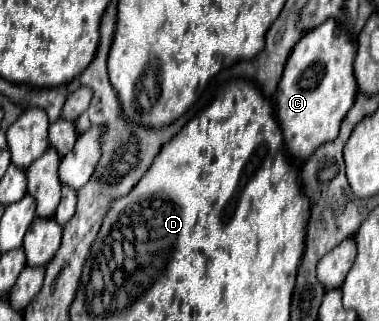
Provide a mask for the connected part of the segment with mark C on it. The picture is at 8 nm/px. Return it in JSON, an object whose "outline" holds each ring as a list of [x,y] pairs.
{"outline":[[[327,19],[321,27],[307,31],[297,47],[293,47],[277,87],[277,119],[285,145],[293,157],[309,159],[317,147],[335,141],[339,125],[353,107],[357,95],[353,77],[355,53],[357,47],[349,29],[335,19]]]}

